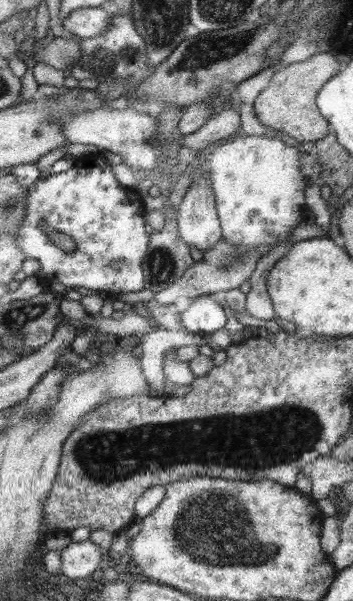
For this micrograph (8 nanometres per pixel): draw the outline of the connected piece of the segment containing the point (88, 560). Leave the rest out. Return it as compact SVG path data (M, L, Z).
M91 540L70 542L60 550L60 573L68 579L88 577L98 564L104 551Z

